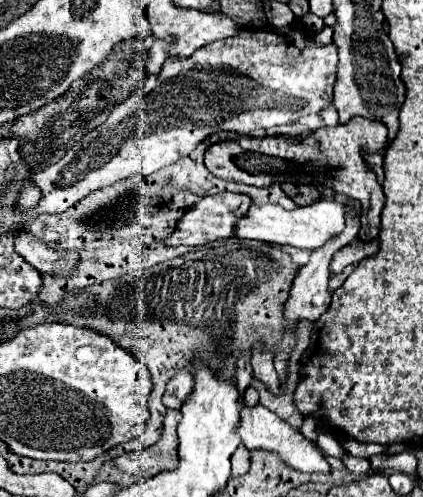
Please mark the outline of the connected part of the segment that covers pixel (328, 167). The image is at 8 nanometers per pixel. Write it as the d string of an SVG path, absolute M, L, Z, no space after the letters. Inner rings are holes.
M352 118L348 124L336 124L332 128L324 126L304 138L290 136L264 136L264 138L236 138L214 144L206 156L206 168L222 178L244 182L252 186L272 186L272 184L304 184L314 188L330 188L340 196L348 196L362 204L362 228L358 232L360 240L378 238L380 232L380 212L384 208L384 188L378 182L378 176L364 158L364 150L374 154L388 148L388 128L378 120ZM242 158L252 158L248 166L240 166Z

